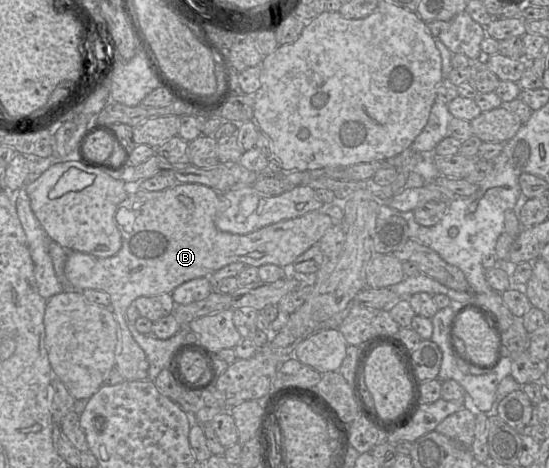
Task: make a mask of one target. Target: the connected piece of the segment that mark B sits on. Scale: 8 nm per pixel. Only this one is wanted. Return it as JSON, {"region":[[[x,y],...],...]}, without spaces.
{"region":[[[177,183],[159,190],[137,190],[122,201],[114,214],[116,226],[121,233],[121,248],[111,257],[96,257],[80,251],[69,251],[64,273],[73,289],[102,290],[109,294],[110,305],[118,323],[118,343],[116,346],[115,368],[125,381],[145,380],[148,378],[148,360],[145,352],[134,340],[125,319],[126,310],[135,299],[171,293],[186,281],[209,277],[217,270],[231,263],[260,267],[276,265],[290,270],[296,259],[311,246],[318,244],[322,236],[333,224],[333,219],[320,210],[310,211],[302,216],[286,219],[262,227],[254,232],[239,235],[219,230],[215,225],[216,216],[224,209],[224,196],[216,190],[197,183]]]}

